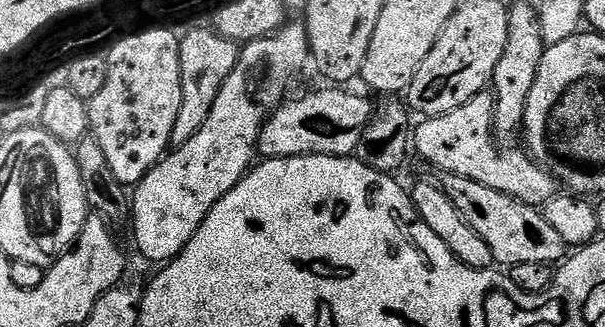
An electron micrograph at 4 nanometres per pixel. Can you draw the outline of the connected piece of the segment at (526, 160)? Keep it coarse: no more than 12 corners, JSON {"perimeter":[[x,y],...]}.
{"perimeter":[[494,99],[418,121],[422,160],[526,206],[555,179],[528,153],[502,149]]}

